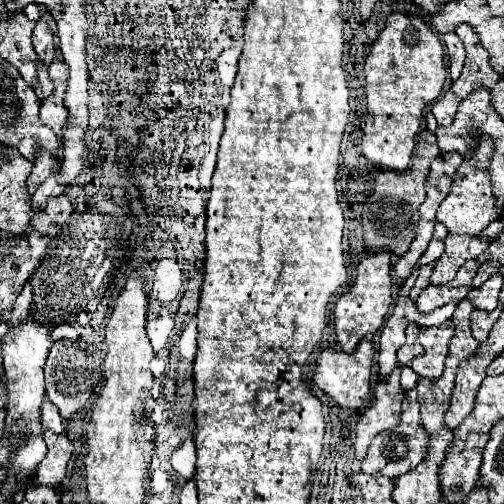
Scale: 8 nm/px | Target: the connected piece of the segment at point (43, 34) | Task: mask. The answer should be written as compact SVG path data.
M37 20L37 26L33 30L33 46L35 52L39 56L39 60L49 66L51 62L55 62L57 50L55 50L55 42L53 42L53 34L49 32L45 20Z

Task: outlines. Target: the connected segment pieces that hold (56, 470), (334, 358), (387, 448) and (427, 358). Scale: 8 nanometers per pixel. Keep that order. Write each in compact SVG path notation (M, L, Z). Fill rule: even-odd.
M51 430L43 432L45 444L47 444L47 456L37 466L37 484L39 486L51 486L57 488L59 482L65 478L65 468L73 452L73 444L67 436L55 434Z
M361 340L353 354L345 354L337 350L323 350L317 360L311 380L317 388L321 388L345 410L367 408L371 404L371 368L374 354L375 349L371 340Z
M405 392L403 400L403 412L401 412L401 424L397 428L391 428L387 432L381 432L373 442L367 452L367 458L363 460L361 470L371 474L371 476L387 476L387 478L397 478L415 466L419 466L429 450L429 434L421 424L419 418L419 402L417 402L417 392Z
M447 320L441 326L421 326L419 328L419 342L425 348L421 356L411 360L411 368L423 378L439 378L443 374L443 362L449 350L449 342L453 338L453 322Z

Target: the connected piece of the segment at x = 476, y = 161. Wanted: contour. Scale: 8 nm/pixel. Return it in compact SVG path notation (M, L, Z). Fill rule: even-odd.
M483 136L475 156L457 168L457 176L451 184L451 190L437 210L437 220L443 222L451 234L471 234L471 236L481 234L493 220L499 218L499 212L495 208L493 196L491 196L489 176L487 176L487 164L489 164L491 152L493 152L491 138Z

